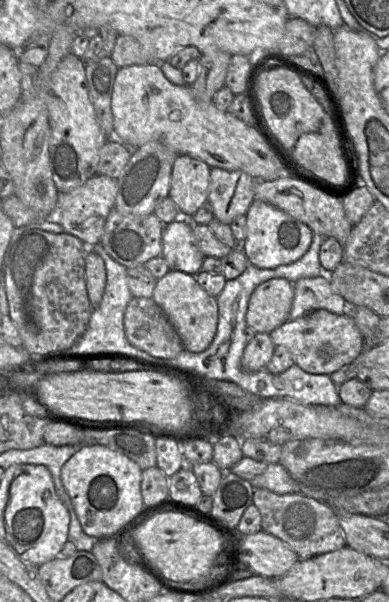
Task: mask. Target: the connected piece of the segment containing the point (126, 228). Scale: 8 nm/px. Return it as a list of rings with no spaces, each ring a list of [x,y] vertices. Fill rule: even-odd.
[[[113,207],[106,219],[100,244],[116,262],[127,269],[134,268],[144,265],[152,258],[161,256],[164,226],[154,213],[145,216],[134,216],[121,213]]]

